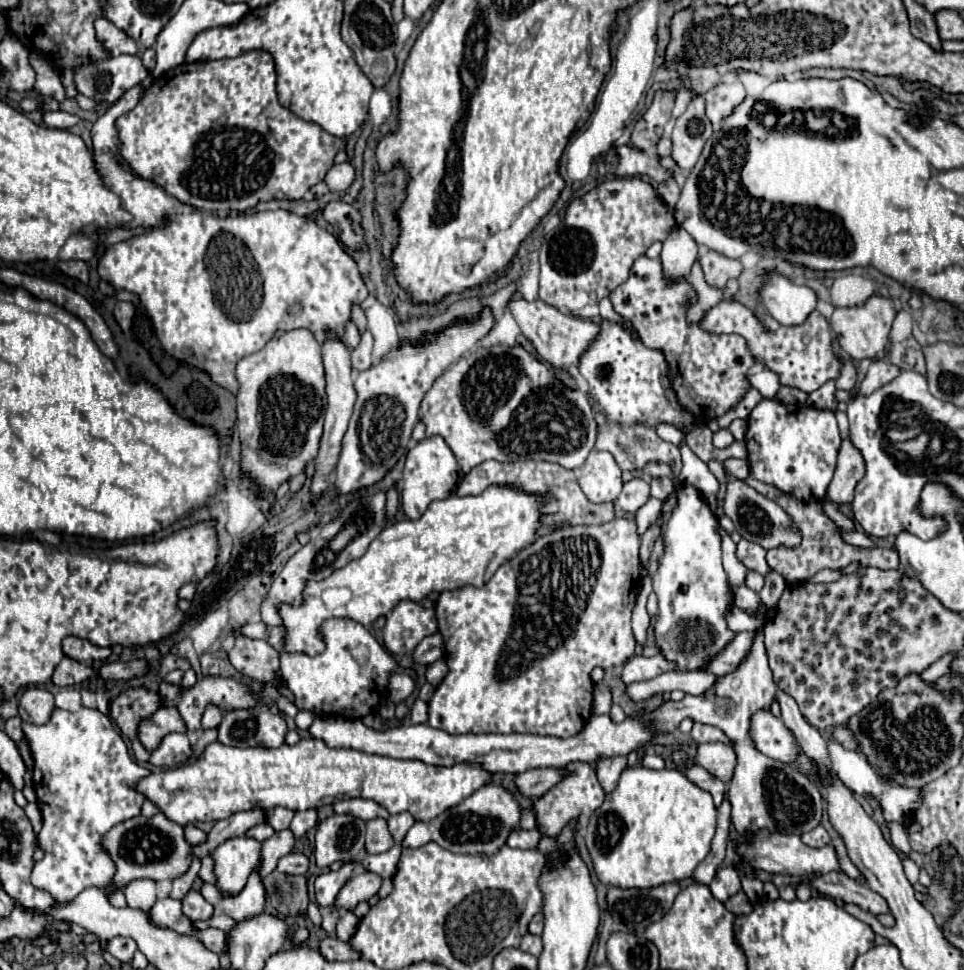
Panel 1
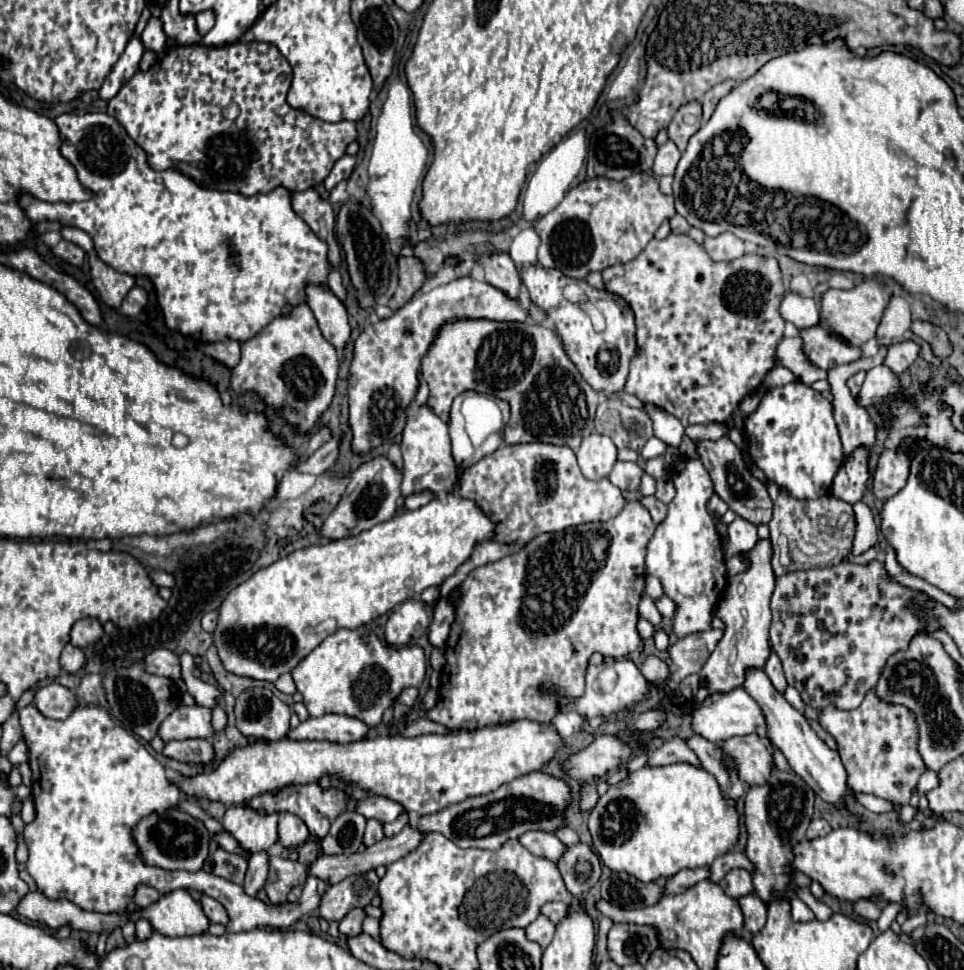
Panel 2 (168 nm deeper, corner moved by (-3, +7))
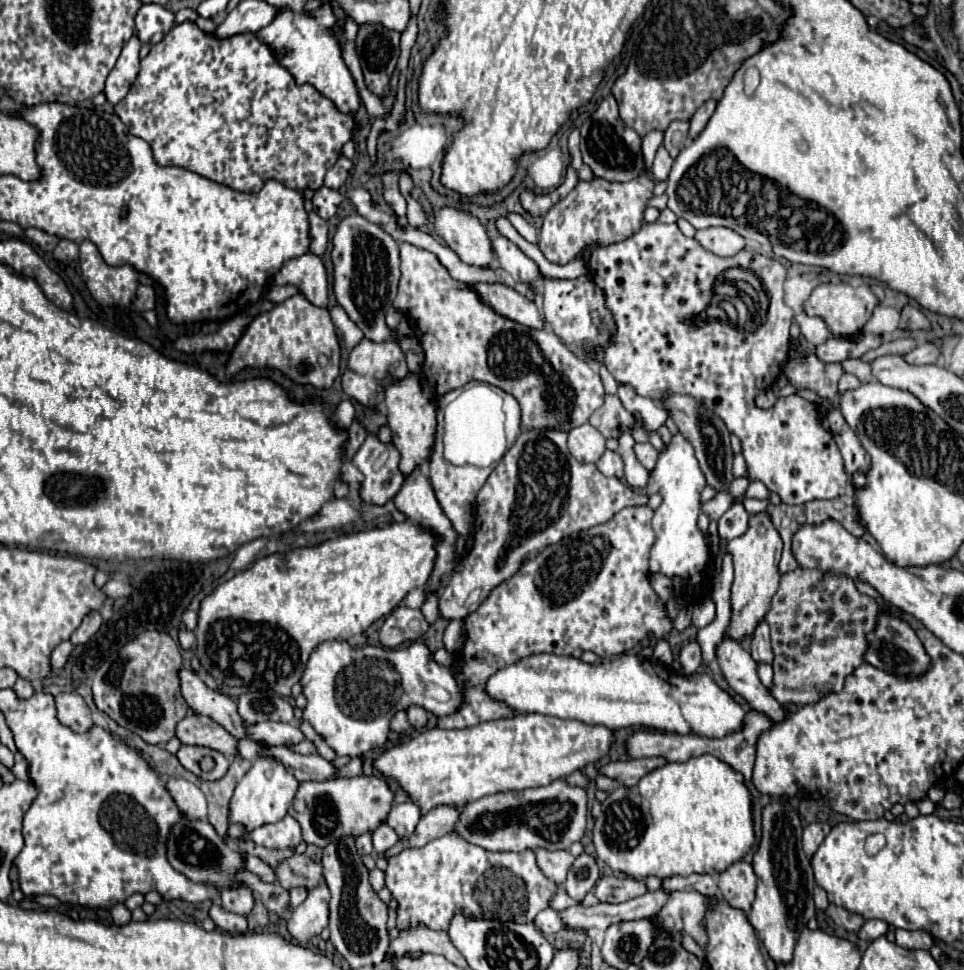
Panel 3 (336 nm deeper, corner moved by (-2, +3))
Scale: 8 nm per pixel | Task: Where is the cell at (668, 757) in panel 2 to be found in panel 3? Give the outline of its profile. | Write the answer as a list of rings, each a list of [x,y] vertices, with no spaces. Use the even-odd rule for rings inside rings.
[[[637,758],[637,760],[617,760],[609,762],[599,768],[599,774],[617,780],[623,786],[635,786],[639,778],[643,778],[647,772],[663,766],[665,758]]]

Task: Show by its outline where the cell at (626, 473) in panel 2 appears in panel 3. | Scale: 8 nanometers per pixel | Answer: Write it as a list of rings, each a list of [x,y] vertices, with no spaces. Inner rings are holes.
[[[605,450],[603,456],[597,460],[595,464],[599,468],[599,472],[603,472],[605,476],[615,476],[615,478],[623,478],[623,460],[617,452]]]

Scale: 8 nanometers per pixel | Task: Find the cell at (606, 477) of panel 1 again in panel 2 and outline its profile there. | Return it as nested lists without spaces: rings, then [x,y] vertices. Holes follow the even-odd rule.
[[[592,432],[576,452],[578,466],[588,480],[608,478],[618,460],[616,452],[616,444],[608,436]]]

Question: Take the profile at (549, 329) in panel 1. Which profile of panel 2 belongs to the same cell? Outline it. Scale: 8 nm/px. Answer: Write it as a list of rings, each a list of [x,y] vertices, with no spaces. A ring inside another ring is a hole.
[[[494,254],[494,256],[484,256],[480,260],[484,272],[486,272],[486,282],[492,284],[494,288],[502,290],[508,298],[518,300],[520,298],[520,286],[522,278],[508,254]]]

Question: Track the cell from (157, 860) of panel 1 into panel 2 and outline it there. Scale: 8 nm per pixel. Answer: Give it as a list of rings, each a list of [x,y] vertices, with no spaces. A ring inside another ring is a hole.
[[[176,808],[166,810],[162,814],[154,812],[142,818],[132,828],[132,838],[138,846],[138,854],[144,864],[158,866],[164,870],[188,870],[188,872],[198,872],[202,868],[210,844],[210,832],[204,828],[204,824]]]

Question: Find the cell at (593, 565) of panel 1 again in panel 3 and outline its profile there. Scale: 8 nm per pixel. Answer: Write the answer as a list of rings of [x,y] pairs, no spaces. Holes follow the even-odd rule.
[[[629,506],[619,510],[609,522],[593,526],[591,530],[567,536],[559,544],[547,546],[537,558],[525,562],[519,572],[499,584],[489,598],[465,618],[467,642],[457,654],[461,660],[461,680],[469,684],[465,688],[463,706],[445,718],[437,720],[439,728],[467,728],[487,720],[499,720],[513,716],[515,712],[503,702],[495,702],[485,694],[485,680],[499,668],[509,666],[531,654],[569,654],[579,658],[585,650],[595,652],[601,658],[611,658],[639,646],[649,634],[663,638],[671,628],[671,618],[661,598],[655,594],[649,582],[649,550],[655,542],[651,528],[653,510],[649,506]]]

